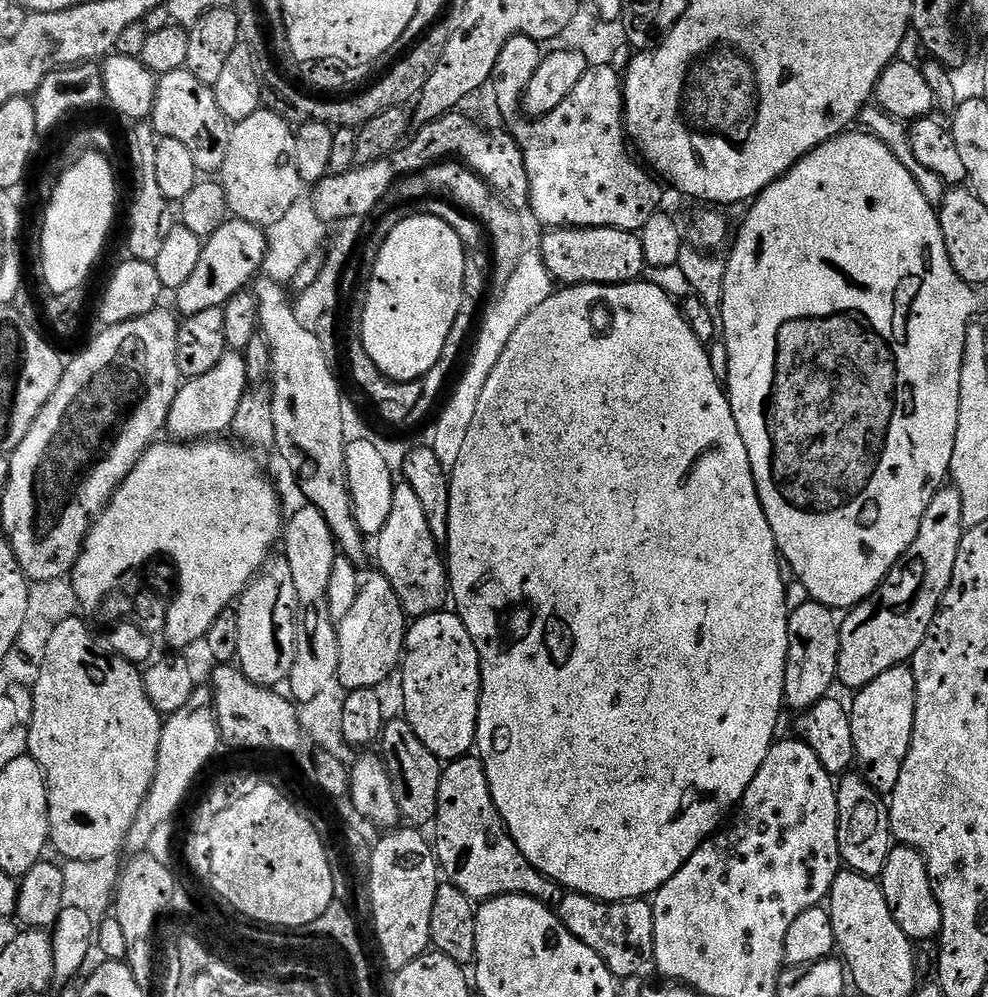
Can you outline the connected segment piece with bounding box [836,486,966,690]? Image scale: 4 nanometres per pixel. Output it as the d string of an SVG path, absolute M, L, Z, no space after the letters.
M945 486L926 506L924 520L920 523L914 542L902 558L886 574L884 583L878 585L861 604L855 604L839 621L840 653L836 679L842 685L859 690L865 688L878 674L891 668L907 665L922 646L936 612L944 600L954 574L954 561L958 546L966 529L962 522L962 494Z

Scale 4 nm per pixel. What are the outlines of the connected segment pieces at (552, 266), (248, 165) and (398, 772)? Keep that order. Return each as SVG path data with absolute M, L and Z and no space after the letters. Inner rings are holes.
M612 227L551 228L545 233L538 250L557 283L566 286L635 283L646 270L645 254L637 233Z
M261 110L250 114L250 118L235 121L230 134L230 150L226 150L226 162L218 173L219 182L226 190L228 211L235 219L254 222L267 230L274 222L278 222L278 218L286 214L286 210L290 210L290 206L294 206L296 200L301 199L302 181L294 155L295 141L296 133L293 125L276 112Z
M407 718L399 719L389 719L385 723L384 731L381 732L378 741L381 752L379 755L392 780L401 817L412 826L431 825L436 819L438 810L438 786L440 785L442 761L430 750L426 750L422 738L414 734L414 726L410 726Z

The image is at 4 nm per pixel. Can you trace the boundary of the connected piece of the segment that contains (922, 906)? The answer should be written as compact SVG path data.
M893 847L878 881L884 889L886 902L892 908L895 921L911 941L935 941L939 937L942 930L942 910L938 906L938 898L928 877L926 862L915 848Z

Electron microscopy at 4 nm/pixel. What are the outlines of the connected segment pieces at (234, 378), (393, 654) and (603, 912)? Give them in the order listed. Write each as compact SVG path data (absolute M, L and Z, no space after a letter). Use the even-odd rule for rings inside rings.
M231 350L225 351L218 366L214 366L214 370L206 370L206 374L193 376L181 383L174 398L174 406L170 406L166 425L167 435L172 435L169 437L180 442L200 442L205 438L227 433L234 422L234 414L238 414L238 402L242 402L249 387L243 355Z
M379 574L365 579L358 590L358 598L354 598L354 606L350 614L338 622L338 670L336 680L341 689L353 692L363 688L381 687L380 683L399 669L402 664L404 638L410 627L409 617L406 615L394 586Z
M568 892L561 895L558 915L574 939L604 959L613 976L636 976L653 963L654 914L647 899L601 902L580 892Z

